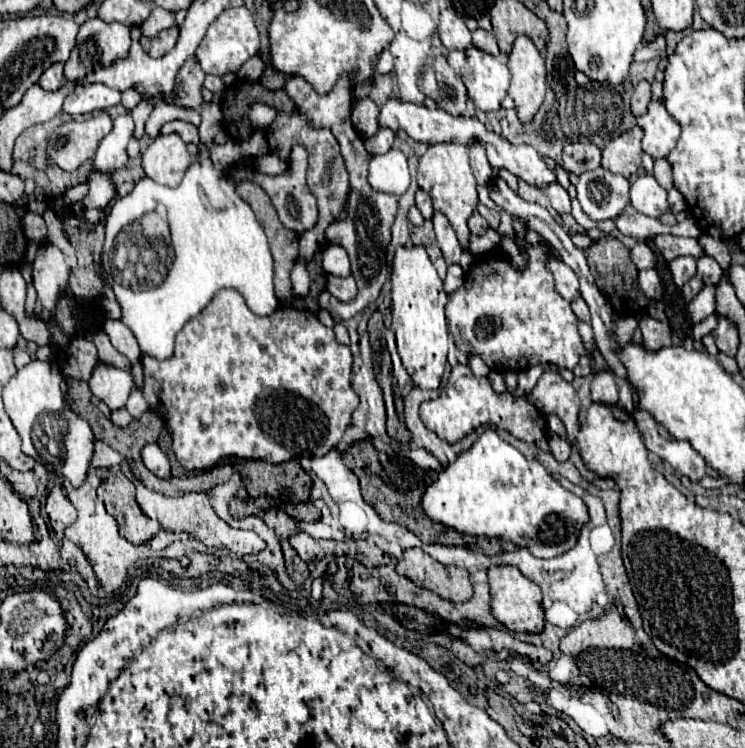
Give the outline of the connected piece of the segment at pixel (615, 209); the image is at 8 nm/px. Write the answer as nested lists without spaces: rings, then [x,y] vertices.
[[[603,167],[587,171],[579,175],[577,199],[593,221],[615,221],[629,205],[629,181]]]

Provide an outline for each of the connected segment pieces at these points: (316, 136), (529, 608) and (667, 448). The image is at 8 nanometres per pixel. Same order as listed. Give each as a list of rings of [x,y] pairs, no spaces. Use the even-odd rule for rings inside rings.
[[[295,111],[295,113],[277,113],[275,121],[265,129],[267,141],[269,141],[269,149],[271,153],[277,153],[277,157],[281,161],[287,161],[287,153],[291,153],[291,149],[295,145],[303,145],[309,153],[309,169],[307,169],[307,185],[309,191],[315,195],[317,205],[319,205],[319,221],[315,225],[315,229],[307,231],[301,235],[299,239],[299,263],[309,263],[313,259],[313,255],[321,249],[323,241],[323,233],[325,229],[339,219],[339,213],[347,207],[347,199],[349,199],[349,173],[345,169],[343,157],[339,153],[339,143],[333,137],[331,129],[327,127],[313,127],[307,119],[307,115]]]
[[[513,565],[489,567],[489,587],[491,587],[491,615],[503,623],[509,631],[519,633],[541,633],[545,625],[543,605],[541,605],[541,589],[523,577],[523,573]]]
[[[631,385],[631,393],[633,393],[633,419],[637,423],[637,429],[643,435],[645,447],[649,451],[653,451],[655,455],[659,455],[663,461],[667,461],[673,469],[677,469],[679,473],[687,475],[691,481],[699,481],[705,475],[705,459],[691,447],[689,441],[665,441],[659,437],[657,429],[655,429],[655,419],[649,411],[639,407],[639,393],[637,389]]]

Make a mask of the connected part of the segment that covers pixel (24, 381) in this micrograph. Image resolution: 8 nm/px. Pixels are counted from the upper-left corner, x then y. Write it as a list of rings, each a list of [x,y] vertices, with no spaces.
[[[31,361],[19,369],[3,391],[3,403],[21,441],[23,453],[41,463],[47,471],[65,477],[73,487],[79,487],[87,475],[93,453],[93,431],[85,419],[67,411],[59,389],[59,367],[51,361]]]

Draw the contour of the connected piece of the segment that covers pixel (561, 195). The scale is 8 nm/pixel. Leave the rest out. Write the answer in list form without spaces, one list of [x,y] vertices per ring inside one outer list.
[[[559,183],[549,185],[549,187],[545,189],[545,195],[549,197],[551,207],[553,207],[559,215],[567,215],[567,213],[571,213],[571,199],[569,199],[567,191],[565,191]]]

